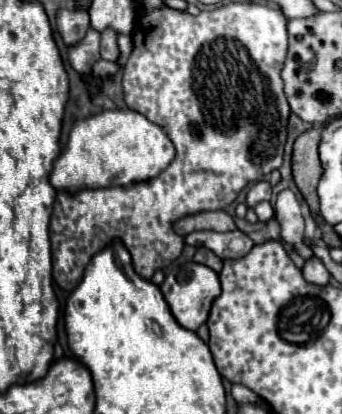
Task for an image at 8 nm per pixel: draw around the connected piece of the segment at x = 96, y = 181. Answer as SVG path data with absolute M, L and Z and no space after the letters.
M106 109L82 119L70 131L62 155L54 161L50 183L56 189L98 189L146 181L164 171L176 157L176 147L166 131L132 109Z

